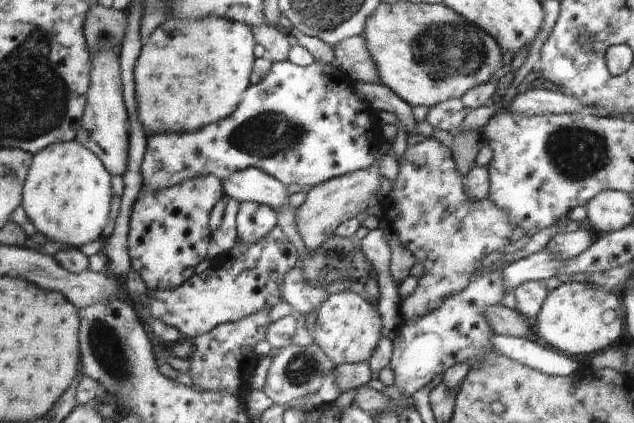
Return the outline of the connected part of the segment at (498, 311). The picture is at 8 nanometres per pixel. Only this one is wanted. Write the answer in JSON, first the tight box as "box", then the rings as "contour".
{"box":[483,303,534,337],"contour":[[[496,303],[483,310],[483,319],[490,330],[501,335],[511,337],[527,337],[534,332],[528,327],[525,316],[516,309],[509,309]]]}

